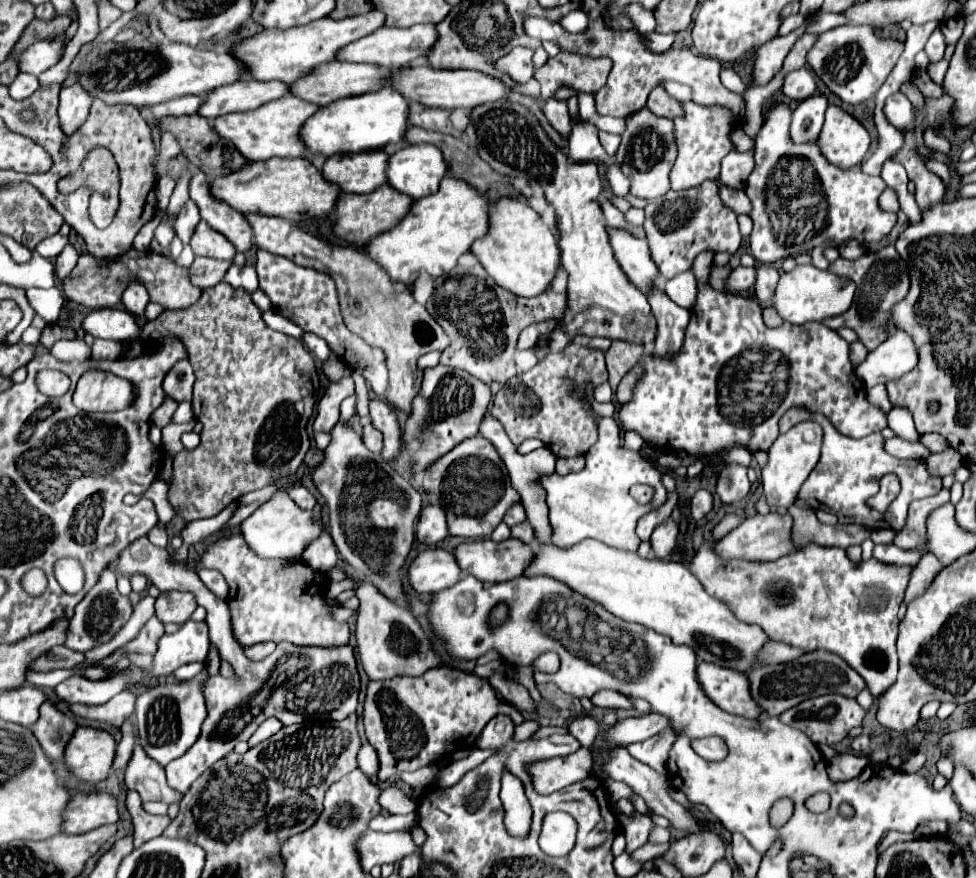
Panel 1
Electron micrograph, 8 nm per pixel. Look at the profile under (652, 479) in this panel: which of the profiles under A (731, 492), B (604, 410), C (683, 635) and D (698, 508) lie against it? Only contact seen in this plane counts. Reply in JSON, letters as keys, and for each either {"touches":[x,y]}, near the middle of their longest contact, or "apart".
{"A":"apart","B":{"touches":[606,416]},"C":{"touches":[594,539]},"D":"apart"}

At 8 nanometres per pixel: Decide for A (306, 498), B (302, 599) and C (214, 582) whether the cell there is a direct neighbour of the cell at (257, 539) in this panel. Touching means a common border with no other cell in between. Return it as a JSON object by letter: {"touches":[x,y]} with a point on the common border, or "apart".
{"A":{"touches":[295,502]},"B":{"touches":[257,554]},"C":"apart"}

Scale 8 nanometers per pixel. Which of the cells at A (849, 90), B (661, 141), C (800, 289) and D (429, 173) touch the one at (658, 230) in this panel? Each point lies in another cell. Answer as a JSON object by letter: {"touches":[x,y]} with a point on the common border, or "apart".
{"A":"apart","B":{"touches":[658,196]},"C":"apart","D":"apart"}

